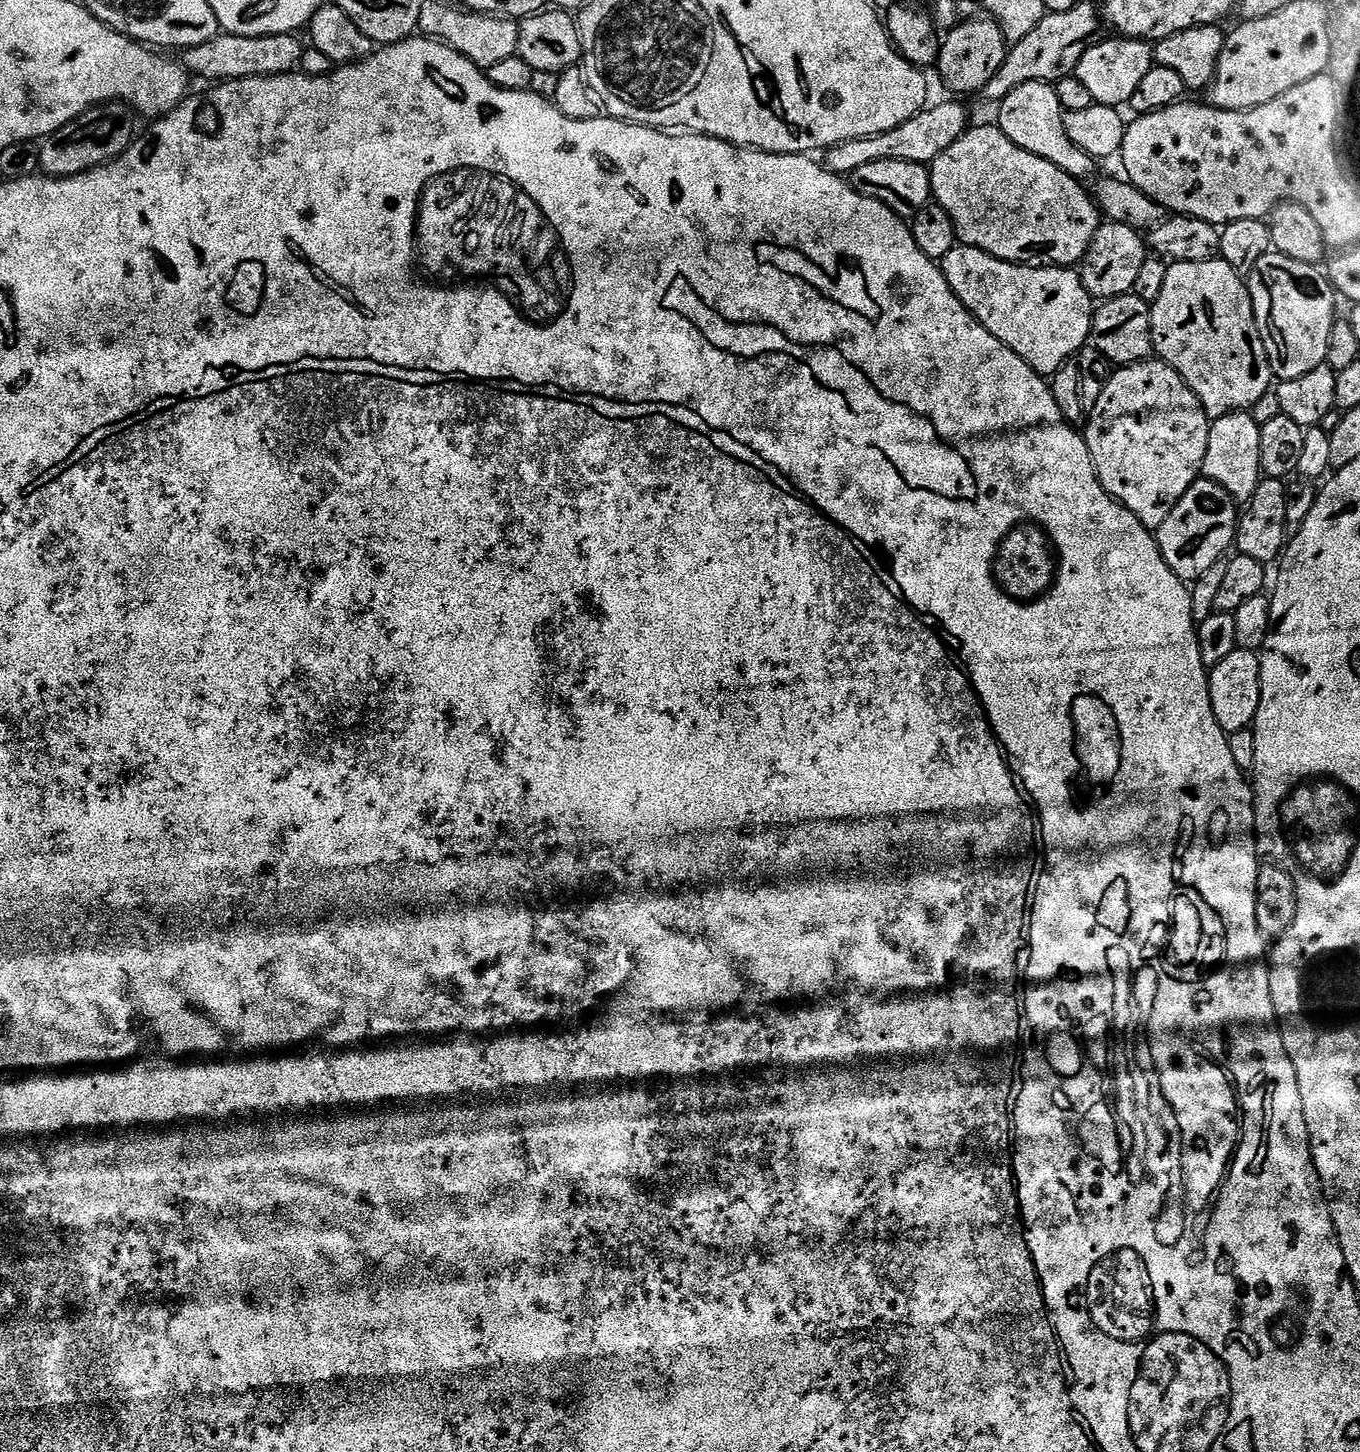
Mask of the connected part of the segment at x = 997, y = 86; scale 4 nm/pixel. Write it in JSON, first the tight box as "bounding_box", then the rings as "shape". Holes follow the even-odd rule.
{"bounding_box":[982,2,1102,102],"shape":[[[1081,2],[1065,12],[1048,12],[1026,38],[1011,45],[1008,57],[1002,62],[1002,70],[986,82],[982,96],[983,99],[999,102],[1005,100],[1018,86],[1022,86],[1031,80],[1055,82],[1063,76],[1073,75],[1076,63],[1082,58],[1082,54],[1097,39],[1096,31],[1102,25],[1102,16],[1096,8],[1088,2]],[[1096,36],[1096,37],[1095,37]]]}

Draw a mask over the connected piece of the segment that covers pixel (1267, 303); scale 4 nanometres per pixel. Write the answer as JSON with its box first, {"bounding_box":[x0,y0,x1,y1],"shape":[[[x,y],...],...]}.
{"bounding_box":[1246,250,1338,381],"shape":[[[1273,250],[1258,258],[1252,271],[1247,273],[1246,283],[1254,306],[1254,318],[1258,322],[1260,337],[1266,346],[1273,377],[1277,381],[1293,380],[1302,378],[1302,374],[1310,374],[1310,370],[1325,367],[1326,350],[1330,346],[1330,330],[1338,318],[1336,312],[1338,296],[1327,275],[1315,264],[1294,262],[1294,258],[1286,258]]]}

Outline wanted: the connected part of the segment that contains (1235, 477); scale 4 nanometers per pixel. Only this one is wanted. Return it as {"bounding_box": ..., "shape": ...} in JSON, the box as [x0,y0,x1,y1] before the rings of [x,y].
{"bounding_box":[1202,411,1262,502],"shape":[[[1251,411],[1231,412],[1211,421],[1206,442],[1206,458],[1202,469],[1207,479],[1213,480],[1237,502],[1254,498],[1262,479],[1260,471],[1260,425],[1254,422]]]}

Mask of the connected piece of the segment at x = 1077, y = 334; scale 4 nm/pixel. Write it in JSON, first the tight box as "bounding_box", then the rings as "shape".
{"bounding_box":[942,246,1094,378],"shape":[[[957,246],[946,254],[942,261],[946,282],[954,290],[957,298],[970,310],[970,314],[998,342],[1010,346],[1018,358],[1022,358],[1040,376],[1051,378],[1057,370],[1071,360],[1081,348],[1089,343],[1092,335],[1092,313],[1094,301],[1086,290],[1079,271],[1072,266],[1029,266],[1011,264],[994,258],[977,248]]]}

